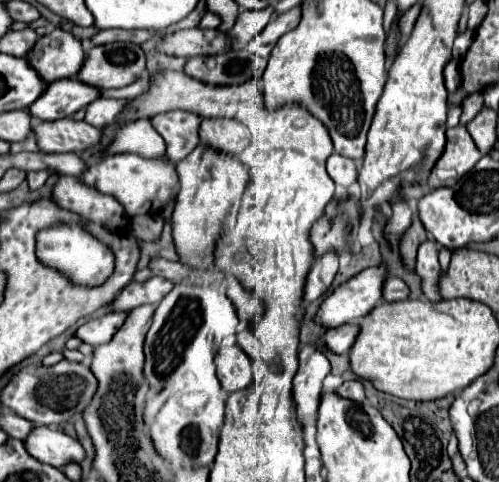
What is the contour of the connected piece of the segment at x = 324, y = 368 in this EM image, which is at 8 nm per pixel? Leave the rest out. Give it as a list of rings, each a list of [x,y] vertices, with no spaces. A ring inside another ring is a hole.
[[[306,343],[300,349],[300,367],[294,377],[294,401],[296,401],[296,419],[304,427],[314,423],[318,401],[322,393],[322,379],[330,373],[330,361],[322,349],[314,343]]]

